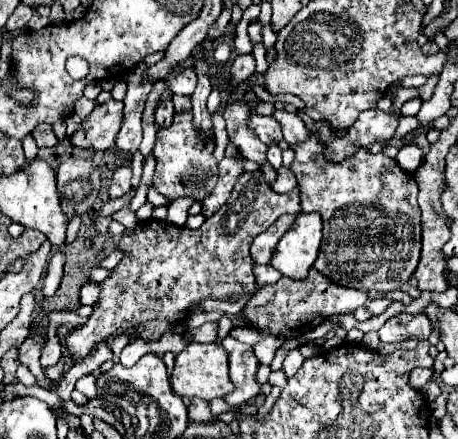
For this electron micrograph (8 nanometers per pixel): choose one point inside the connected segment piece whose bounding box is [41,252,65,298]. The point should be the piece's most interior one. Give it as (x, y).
(55, 269)

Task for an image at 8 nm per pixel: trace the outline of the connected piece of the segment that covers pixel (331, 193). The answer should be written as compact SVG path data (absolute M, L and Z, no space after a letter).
M309 134L309 138L299 144L291 144L291 150L295 152L291 170L301 188L301 210L315 210L323 218L323 244L319 260L315 260L313 266L329 280L365 292L371 288L379 288L381 292L397 290L401 284L409 282L421 254L421 212L415 178L399 168L397 160L387 158L383 152L371 154L367 148L359 148L359 152L347 160L331 164L323 152L323 140L315 134Z

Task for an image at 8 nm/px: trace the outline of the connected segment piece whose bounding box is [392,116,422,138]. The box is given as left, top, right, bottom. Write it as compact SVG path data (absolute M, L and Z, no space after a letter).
M402 116L398 121L399 125L392 138L402 138L408 132L422 127L415 116Z

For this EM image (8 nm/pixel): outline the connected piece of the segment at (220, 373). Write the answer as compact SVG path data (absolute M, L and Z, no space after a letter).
M191 342L181 354L175 356L175 368L171 374L171 388L181 398L197 396L203 400L213 400L217 396L229 394L233 390L233 384L229 380L227 352L223 352L223 346L217 342L213 342L213 344Z

